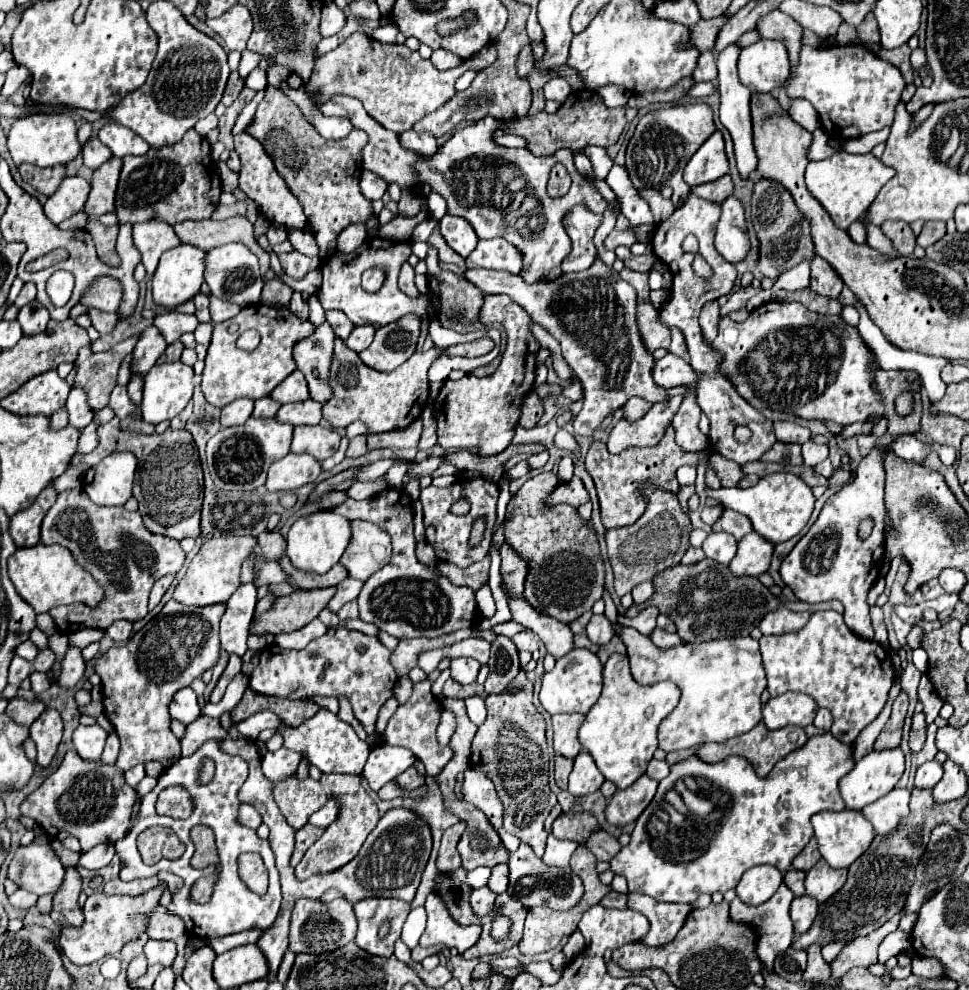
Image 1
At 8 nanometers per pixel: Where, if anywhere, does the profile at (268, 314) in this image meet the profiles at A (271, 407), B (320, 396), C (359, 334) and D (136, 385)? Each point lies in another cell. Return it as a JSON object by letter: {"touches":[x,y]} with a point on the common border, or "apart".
{"A":{"touches":[262,397]},"B":{"touches":[296,343]},"C":"apart","D":"apart"}

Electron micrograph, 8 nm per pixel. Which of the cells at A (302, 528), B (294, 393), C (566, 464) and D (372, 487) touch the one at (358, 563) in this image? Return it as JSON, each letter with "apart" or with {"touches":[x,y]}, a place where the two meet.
{"A":{"touches":[349,542]},"B":"apart","C":"apart","D":"apart"}

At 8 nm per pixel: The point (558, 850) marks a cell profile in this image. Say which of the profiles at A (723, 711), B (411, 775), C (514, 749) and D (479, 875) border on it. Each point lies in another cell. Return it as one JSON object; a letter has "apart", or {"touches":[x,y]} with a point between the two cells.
{"A":"apart","B":"apart","C":{"touches":[544,845]},"D":"apart"}

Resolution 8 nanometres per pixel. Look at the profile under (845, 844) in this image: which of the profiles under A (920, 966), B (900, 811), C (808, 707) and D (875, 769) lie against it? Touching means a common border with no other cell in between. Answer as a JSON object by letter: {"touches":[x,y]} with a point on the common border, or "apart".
{"A":"apart","B":{"touches":[868,822]},"C":"apart","D":{"touches":[853,809]}}

